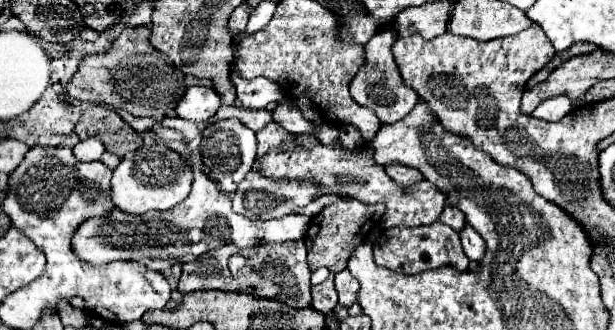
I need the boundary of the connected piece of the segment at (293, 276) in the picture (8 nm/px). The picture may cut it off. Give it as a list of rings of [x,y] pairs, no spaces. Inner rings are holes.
[[[285,241],[281,245],[255,245],[249,249],[235,249],[233,245],[223,245],[211,249],[197,259],[183,263],[183,273],[179,279],[179,291],[191,293],[199,289],[221,289],[221,291],[243,291],[255,297],[279,299],[289,307],[309,307],[311,305],[311,271],[307,267],[305,241]]]

